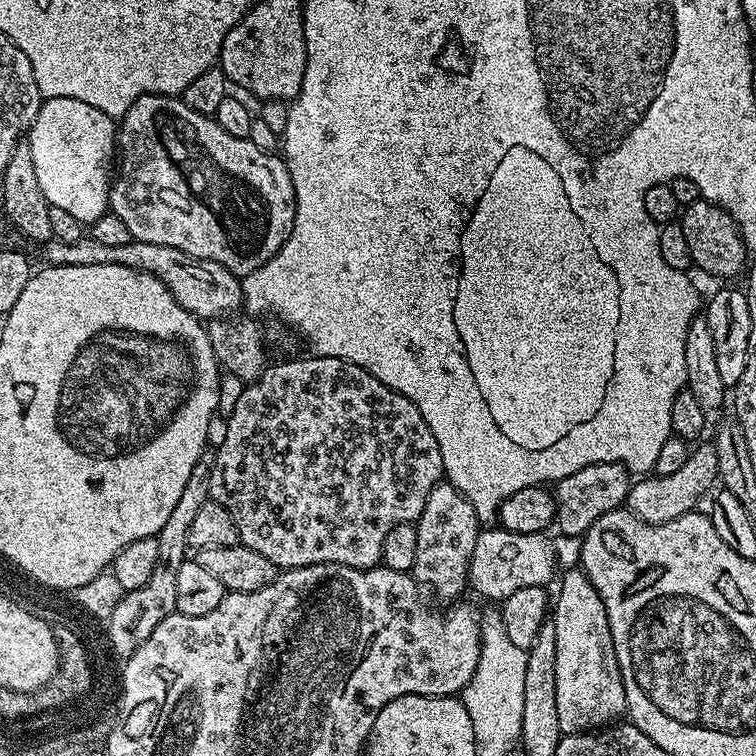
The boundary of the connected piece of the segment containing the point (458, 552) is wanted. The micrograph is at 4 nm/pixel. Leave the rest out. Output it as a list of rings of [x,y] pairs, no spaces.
[[[441,482],[430,490],[422,514],[414,521],[418,530],[418,558],[414,558],[411,575],[417,584],[440,600],[452,602],[469,587],[468,567],[474,554],[474,542],[478,542],[482,522],[474,514],[474,506],[454,485]]]

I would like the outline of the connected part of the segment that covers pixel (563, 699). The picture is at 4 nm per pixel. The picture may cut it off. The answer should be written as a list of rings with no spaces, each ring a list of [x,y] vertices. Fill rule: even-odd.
[[[582,570],[575,571],[559,577],[560,589],[556,596],[554,592],[554,607],[550,612],[557,639],[558,726],[564,734],[603,729],[619,721],[628,707],[606,606],[602,606],[602,598],[588,575]]]

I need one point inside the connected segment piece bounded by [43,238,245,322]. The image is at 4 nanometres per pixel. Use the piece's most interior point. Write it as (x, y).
(203, 288)

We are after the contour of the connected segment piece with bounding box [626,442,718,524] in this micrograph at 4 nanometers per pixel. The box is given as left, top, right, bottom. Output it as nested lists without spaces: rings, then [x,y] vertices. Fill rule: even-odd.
[[[697,443],[691,449],[685,465],[682,466],[682,470],[676,471],[675,474],[666,474],[665,476],[652,474],[647,478],[637,479],[640,481],[637,484],[635,481],[628,489],[626,501],[628,511],[648,524],[670,522],[674,518],[684,516],[686,513],[693,511],[699,505],[696,503],[708,491],[710,491],[709,493],[713,491],[712,483],[715,485],[718,480],[716,474],[718,458],[716,457],[715,447],[711,443],[704,443]]]

